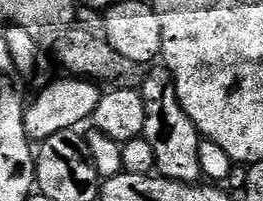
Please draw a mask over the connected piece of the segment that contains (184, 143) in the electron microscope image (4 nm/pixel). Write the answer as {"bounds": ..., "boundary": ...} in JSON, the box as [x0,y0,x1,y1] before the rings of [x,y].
{"bounds":[139,66,203,184],"boundary":[[[164,66],[157,67],[154,67],[152,69],[154,72],[150,76],[148,73],[139,84],[139,91],[146,108],[144,138],[147,142],[151,142],[151,150],[155,150],[155,162],[160,175],[184,184],[198,183],[202,179],[199,146],[203,137],[191,122],[189,115],[181,110],[172,74]]]}

